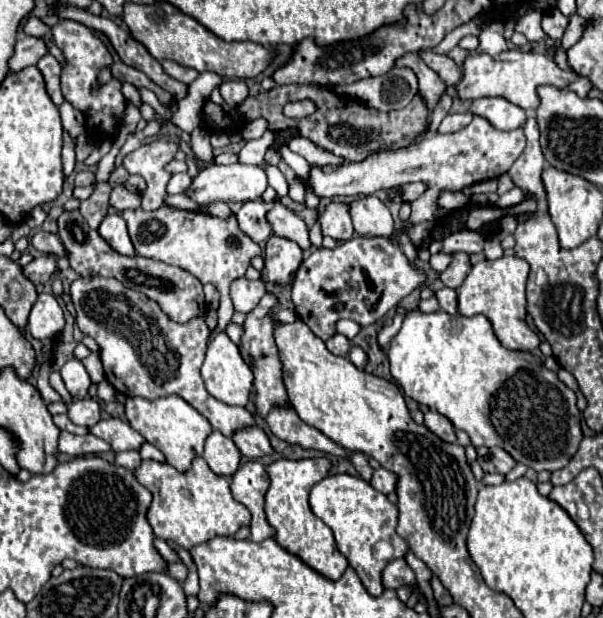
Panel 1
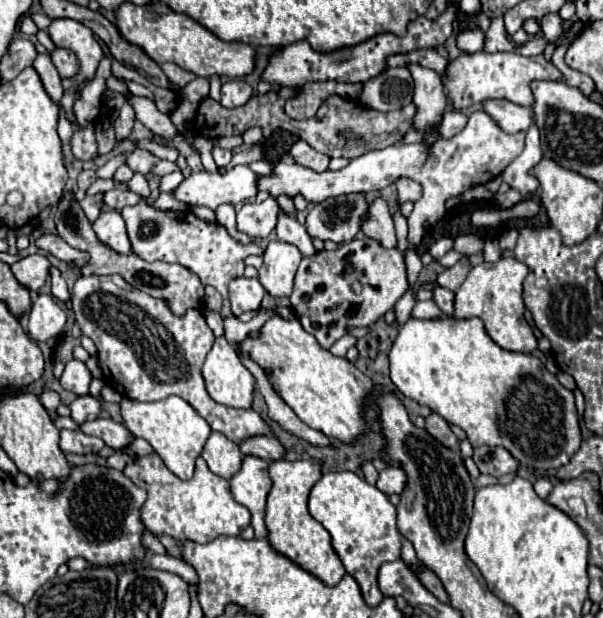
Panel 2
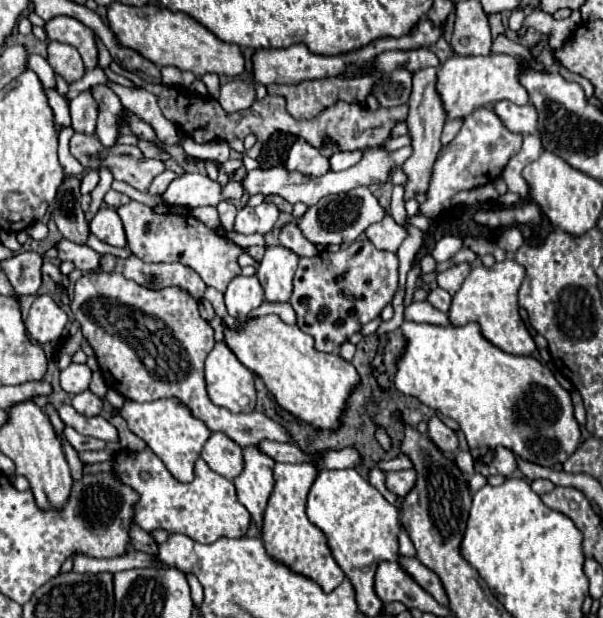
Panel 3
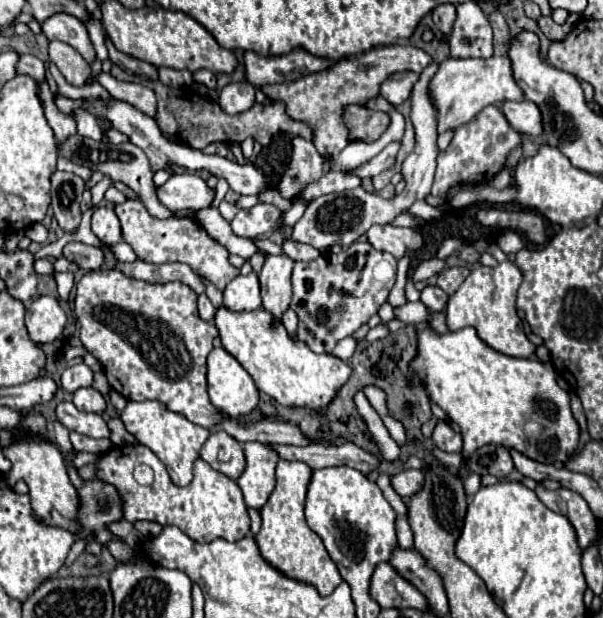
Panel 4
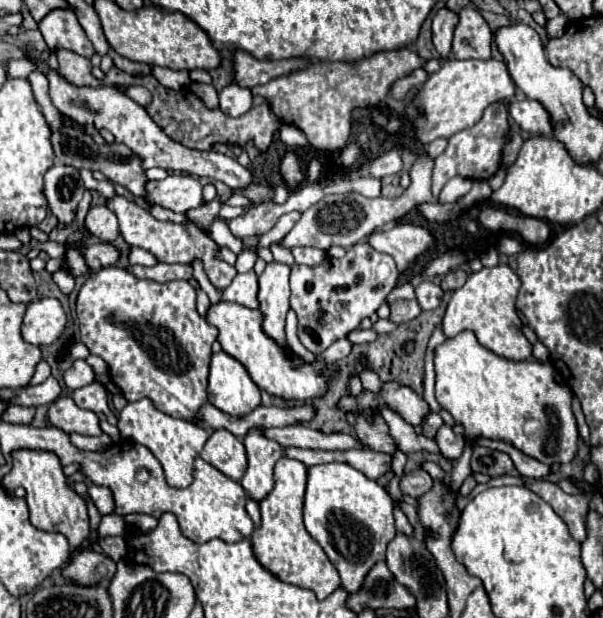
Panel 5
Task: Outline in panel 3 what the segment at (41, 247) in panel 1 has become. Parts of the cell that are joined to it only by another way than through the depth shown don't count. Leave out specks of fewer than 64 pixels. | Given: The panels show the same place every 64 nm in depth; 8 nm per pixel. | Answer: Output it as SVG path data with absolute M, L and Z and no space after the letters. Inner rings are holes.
M58 240L54 244L56 252L58 252L58 258L60 260L68 260L68 262L74 262L74 266L82 272L92 272L98 264L98 252L94 252L90 246L80 246L80 244L72 244L68 240Z

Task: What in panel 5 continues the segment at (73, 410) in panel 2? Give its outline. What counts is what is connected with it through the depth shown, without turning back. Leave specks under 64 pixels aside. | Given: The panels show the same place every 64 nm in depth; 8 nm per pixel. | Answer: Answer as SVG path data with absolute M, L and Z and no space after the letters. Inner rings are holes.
M92 382L84 388L78 388L74 394L72 394L74 402L84 408L84 410L92 410L92 412L104 412L108 414L108 392L104 386L100 386L98 382Z

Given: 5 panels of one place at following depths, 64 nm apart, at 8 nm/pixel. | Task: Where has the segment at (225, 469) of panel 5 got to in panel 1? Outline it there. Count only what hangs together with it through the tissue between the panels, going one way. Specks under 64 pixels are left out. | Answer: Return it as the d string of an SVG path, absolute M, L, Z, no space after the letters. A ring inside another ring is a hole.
M214 430L208 436L202 458L208 460L208 466L220 476L232 476L240 466L240 450L232 444L232 438L224 436L222 432Z

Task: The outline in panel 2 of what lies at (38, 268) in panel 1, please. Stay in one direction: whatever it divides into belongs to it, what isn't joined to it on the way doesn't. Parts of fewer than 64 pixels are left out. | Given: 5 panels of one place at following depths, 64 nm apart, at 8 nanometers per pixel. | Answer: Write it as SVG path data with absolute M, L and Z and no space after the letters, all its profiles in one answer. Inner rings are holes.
M32 254L26 256L24 260L12 264L12 272L16 276L16 280L20 280L20 284L24 284L26 288L30 288L32 292L38 292L38 288L48 280L50 276L50 262L46 256L42 254Z

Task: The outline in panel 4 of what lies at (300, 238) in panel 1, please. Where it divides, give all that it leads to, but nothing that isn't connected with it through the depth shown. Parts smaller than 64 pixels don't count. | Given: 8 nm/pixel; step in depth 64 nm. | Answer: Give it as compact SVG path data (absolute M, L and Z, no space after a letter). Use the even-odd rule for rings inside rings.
M284 238L282 250L286 256L290 256L292 260L314 260L316 256L320 256L320 252L316 248L312 248L310 244L302 244L302 242L294 242L292 238Z

